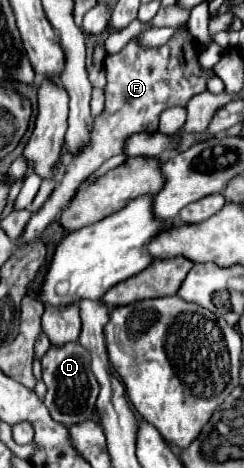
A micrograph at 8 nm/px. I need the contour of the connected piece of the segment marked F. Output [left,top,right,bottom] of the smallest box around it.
[20,27,214,241]

